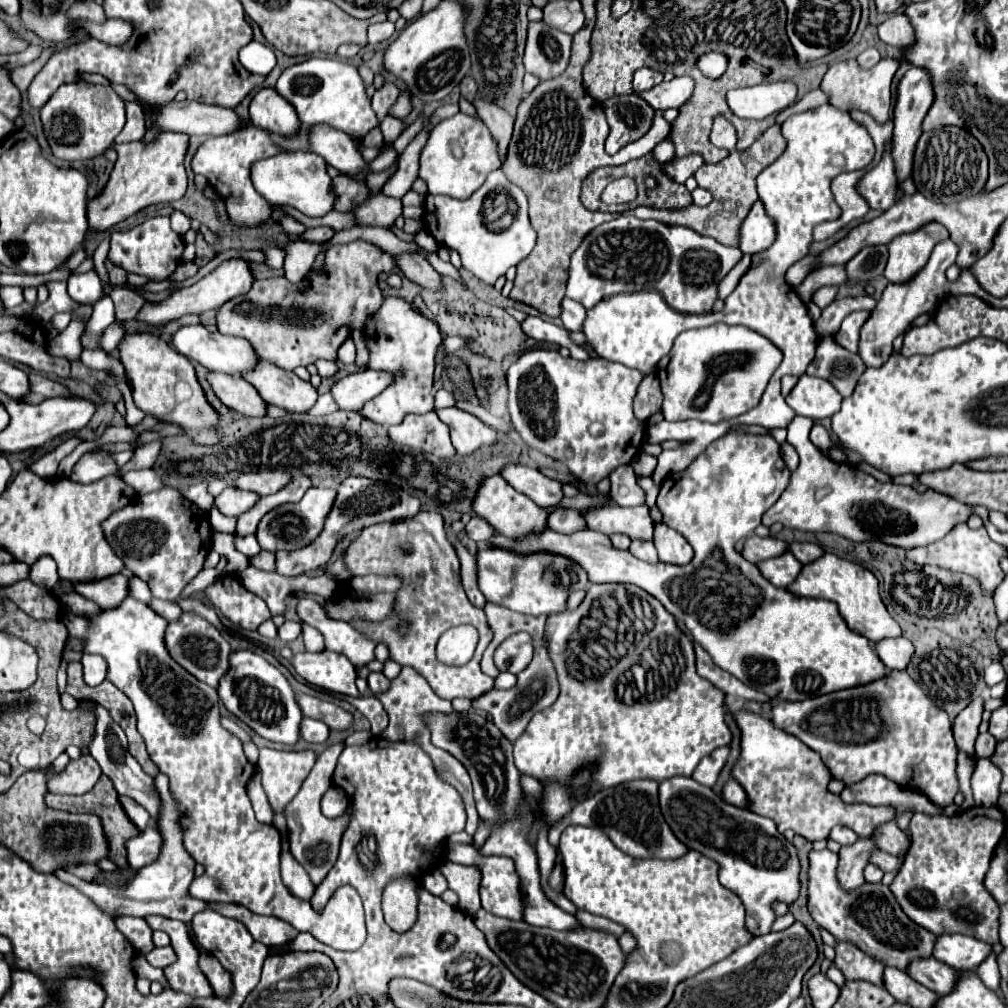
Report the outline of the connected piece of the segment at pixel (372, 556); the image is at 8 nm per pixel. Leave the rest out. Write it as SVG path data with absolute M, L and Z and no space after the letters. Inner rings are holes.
M421 511L411 519L393 521L371 525L361 531L361 535L351 543L347 565L353 575L397 575L403 579L403 589L397 591L397 603L391 617L383 623L369 623L369 621L351 621L353 627L363 629L369 633L377 643L387 643L391 651L391 659L399 665L411 665L417 669L429 685L443 699L453 701L455 697L464 697L471 700L493 689L494 678L485 675L479 669L479 661L483 651L493 639L493 631L487 623L485 611L471 605L459 575L459 557L455 547L449 543L443 527L443 517L435 511ZM407 619L409 633L407 637L399 635L401 621ZM471 624L477 627L481 639L473 659L463 667L443 665L436 657L435 645L442 633L450 627Z

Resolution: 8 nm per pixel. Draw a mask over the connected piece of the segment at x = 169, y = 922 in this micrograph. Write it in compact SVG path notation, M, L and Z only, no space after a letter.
M147 917L147 923L151 929L165 931L171 937L171 947L177 953L177 961L163 969L169 987L193 997L213 995L207 977L199 969L199 951L189 935L189 927L181 921L165 917Z

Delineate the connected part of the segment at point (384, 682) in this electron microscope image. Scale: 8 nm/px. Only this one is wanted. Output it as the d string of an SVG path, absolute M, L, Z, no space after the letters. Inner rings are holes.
M371 673L367 681L369 681L371 693L375 693L375 695L379 695L381 691L387 691L389 689L389 683L391 683L383 673Z

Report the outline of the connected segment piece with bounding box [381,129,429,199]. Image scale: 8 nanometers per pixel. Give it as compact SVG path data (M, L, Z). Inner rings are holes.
M423 129L415 139L413 143L409 143L409 147L399 153L399 159L397 159L397 169L395 173L391 175L391 179L381 187L381 193L383 195L389 195L389 197L397 197L401 199L413 185L413 181L417 179L419 175L419 151L423 149L425 141L427 141L427 131Z

